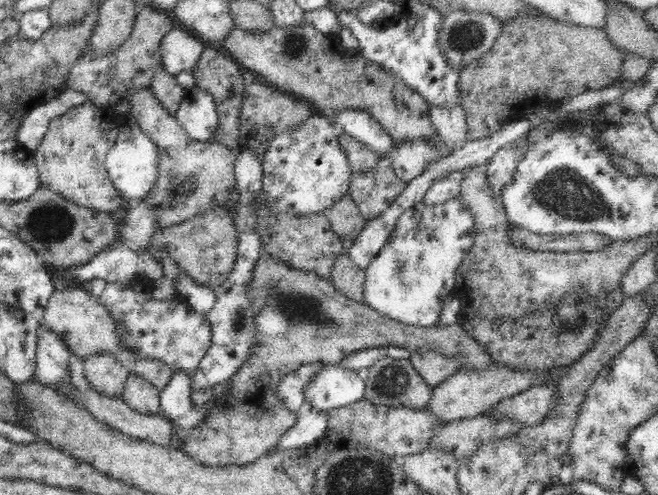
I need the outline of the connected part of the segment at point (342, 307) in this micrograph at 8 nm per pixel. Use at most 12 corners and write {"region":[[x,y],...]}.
{"region":[[262,249],[255,343],[227,418],[174,427],[206,466],[274,452],[280,379],[380,346],[493,360],[460,322],[410,326]]}

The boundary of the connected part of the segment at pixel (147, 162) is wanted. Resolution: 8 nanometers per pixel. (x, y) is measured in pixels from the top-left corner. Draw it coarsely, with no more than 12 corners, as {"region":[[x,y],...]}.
{"region":[[130,116],[106,158],[124,200],[158,182],[158,147]]}

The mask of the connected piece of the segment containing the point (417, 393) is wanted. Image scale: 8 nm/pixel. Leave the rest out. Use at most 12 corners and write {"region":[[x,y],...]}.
{"region":[[409,359],[368,367],[364,399],[425,408],[432,386]]}

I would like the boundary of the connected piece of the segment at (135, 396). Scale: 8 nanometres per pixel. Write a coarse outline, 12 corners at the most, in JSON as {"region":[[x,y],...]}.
{"region":[[129,374],[121,400],[141,414],[157,415],[160,393]]}

